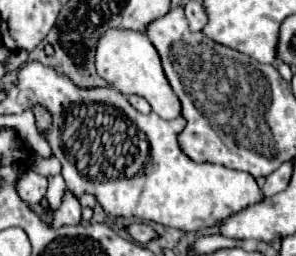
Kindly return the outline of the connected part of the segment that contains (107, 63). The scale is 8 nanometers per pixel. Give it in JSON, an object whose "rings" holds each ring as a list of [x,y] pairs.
{"rings":[[[123,28],[107,30],[97,44],[95,62],[97,62],[97,74],[105,78],[119,92],[127,96],[137,94],[145,98],[151,104],[153,112],[159,114],[161,118],[181,116],[181,102],[177,94],[173,94],[173,88],[169,86],[169,80],[165,78],[157,48],[149,42],[149,38],[143,32],[123,30]]]}

